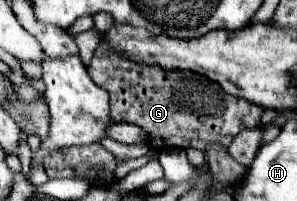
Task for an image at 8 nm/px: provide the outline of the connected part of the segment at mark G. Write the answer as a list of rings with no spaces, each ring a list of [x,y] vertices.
[[[103,38],[97,46],[87,72],[91,80],[109,92],[111,120],[127,122],[143,128],[149,142],[157,150],[165,148],[201,148],[209,142],[229,146],[231,140],[245,128],[259,126],[263,108],[251,104],[239,96],[223,92],[223,88],[191,70],[165,70],[161,66],[149,66],[133,62],[115,52]]]

